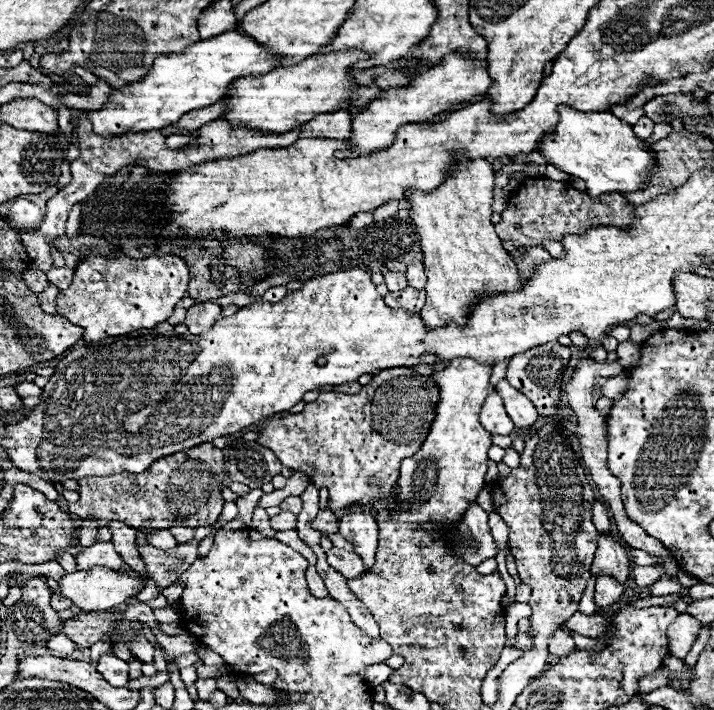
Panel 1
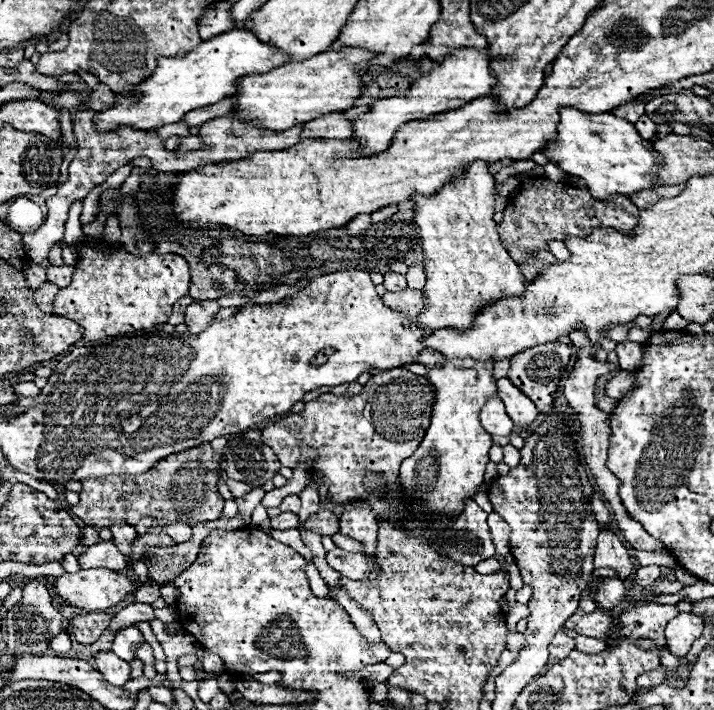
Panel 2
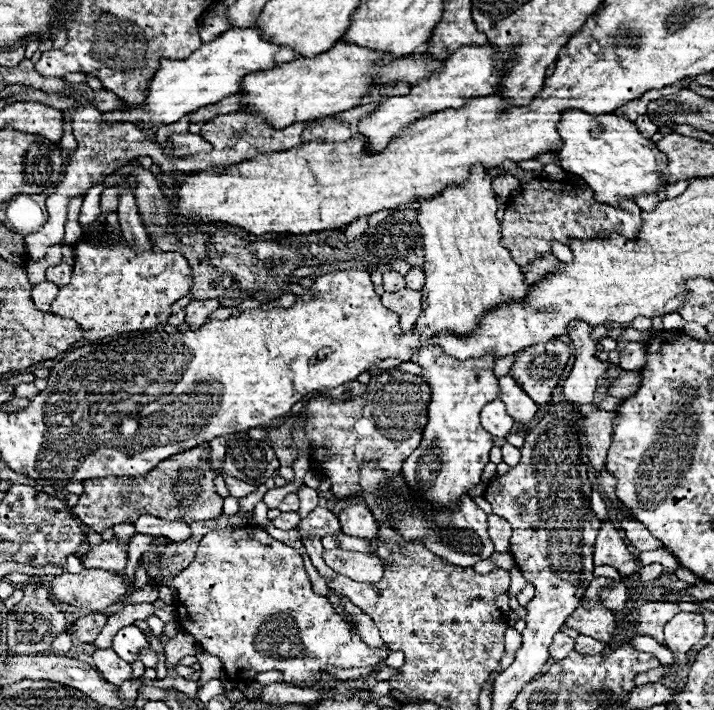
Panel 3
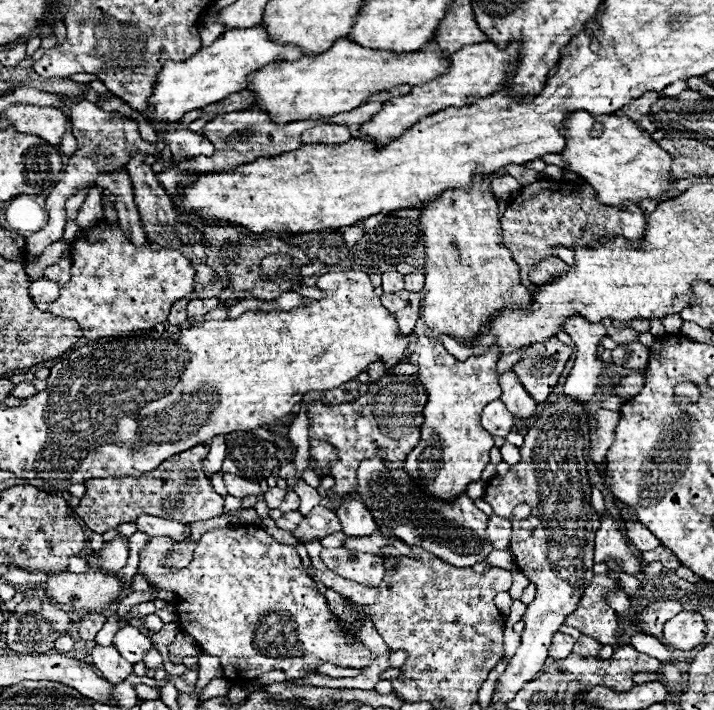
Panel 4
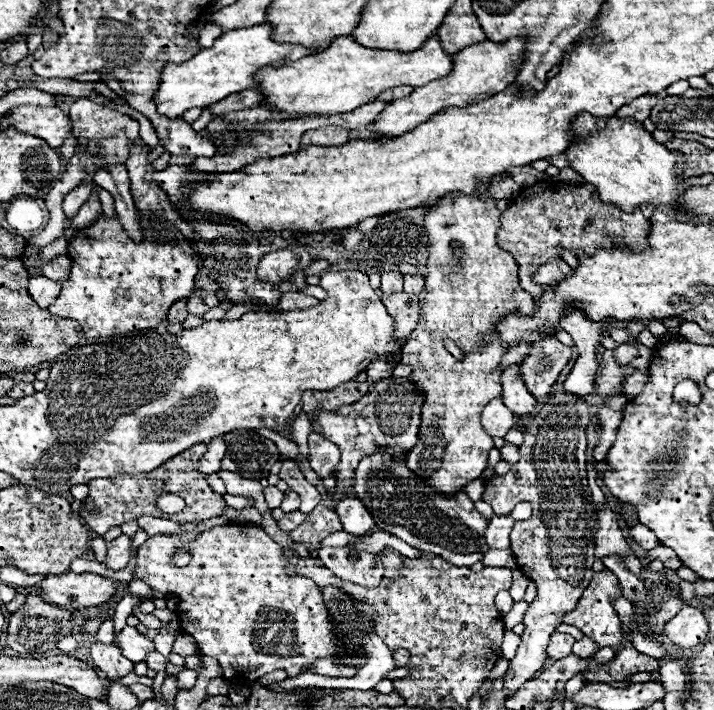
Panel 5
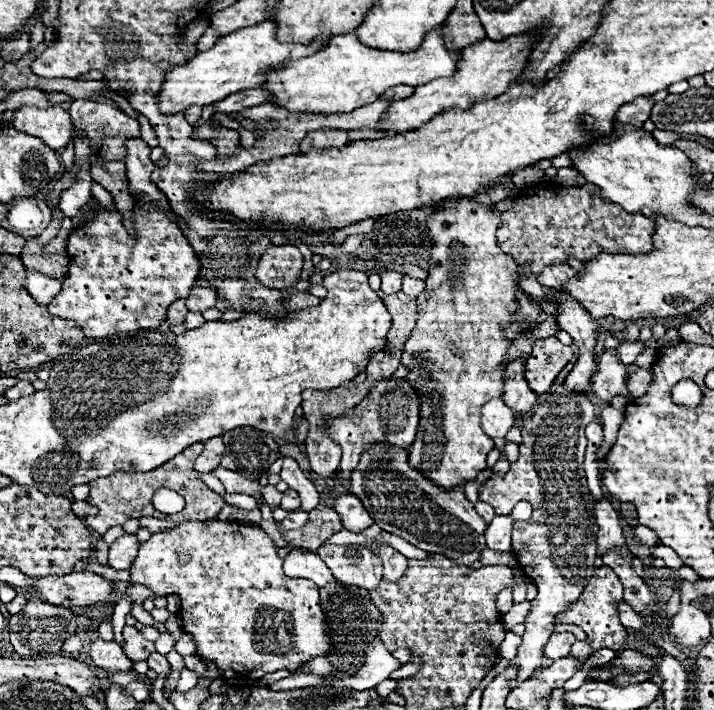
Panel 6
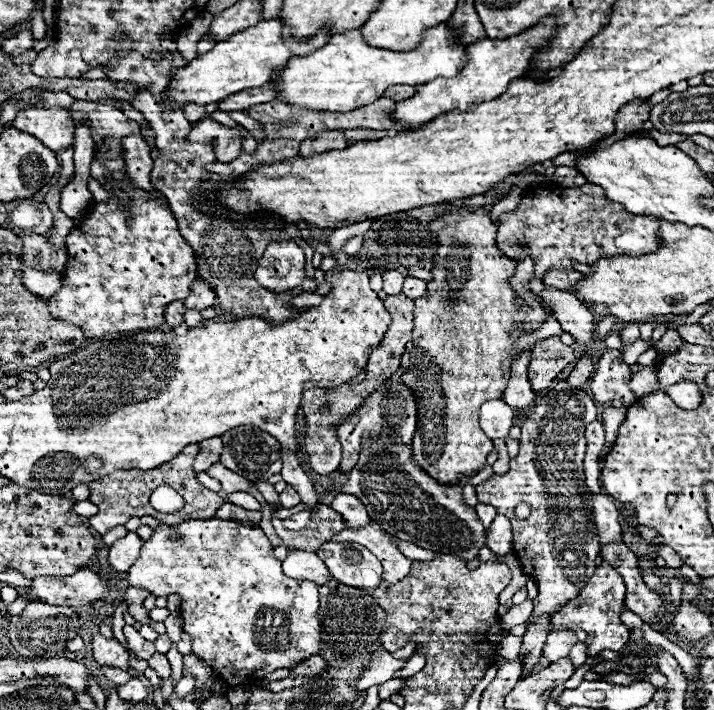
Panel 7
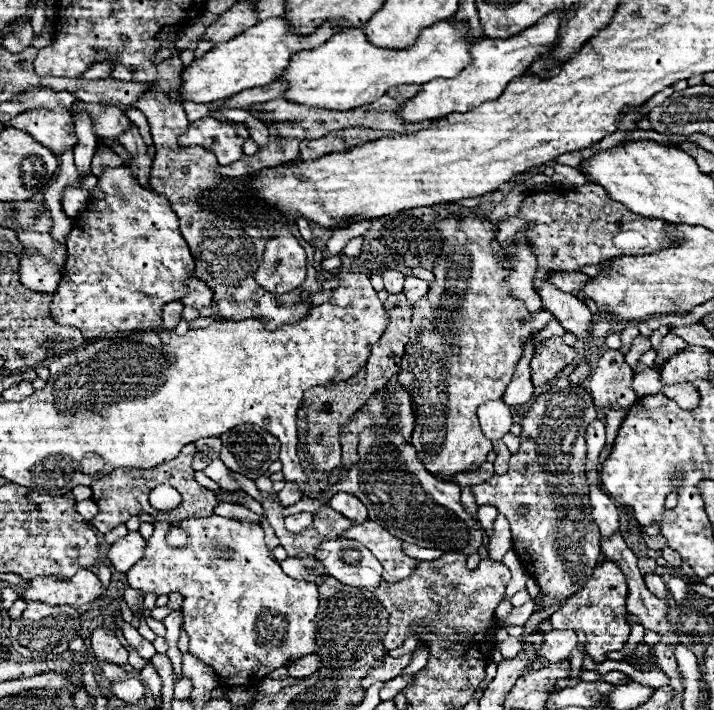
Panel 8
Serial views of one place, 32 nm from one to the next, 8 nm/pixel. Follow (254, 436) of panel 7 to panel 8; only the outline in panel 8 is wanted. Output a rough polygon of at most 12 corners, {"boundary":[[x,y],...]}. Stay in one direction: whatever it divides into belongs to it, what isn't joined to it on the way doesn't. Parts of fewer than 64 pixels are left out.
{"boundary":[[252,424],[228,430],[220,460],[256,480],[280,442]]}

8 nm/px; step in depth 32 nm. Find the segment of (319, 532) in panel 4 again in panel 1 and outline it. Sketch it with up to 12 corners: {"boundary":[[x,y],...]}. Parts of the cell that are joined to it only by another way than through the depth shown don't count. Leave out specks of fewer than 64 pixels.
{"boundary":[[320,510],[310,526],[318,532],[336,534],[338,518],[330,510]]}

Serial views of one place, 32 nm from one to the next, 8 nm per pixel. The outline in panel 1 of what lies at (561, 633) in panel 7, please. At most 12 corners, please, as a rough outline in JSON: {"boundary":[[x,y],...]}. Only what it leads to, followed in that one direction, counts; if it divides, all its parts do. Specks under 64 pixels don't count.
{"boundary":[[556,630],[548,650],[564,658],[574,650],[574,640],[564,630]]}

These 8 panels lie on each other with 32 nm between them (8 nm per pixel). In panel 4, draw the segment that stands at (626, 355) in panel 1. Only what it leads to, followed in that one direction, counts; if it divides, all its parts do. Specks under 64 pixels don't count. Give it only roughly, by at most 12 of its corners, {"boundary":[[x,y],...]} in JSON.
{"boundary":[[640,342],[626,344],[634,354],[624,362],[624,368],[644,370],[650,350]]}

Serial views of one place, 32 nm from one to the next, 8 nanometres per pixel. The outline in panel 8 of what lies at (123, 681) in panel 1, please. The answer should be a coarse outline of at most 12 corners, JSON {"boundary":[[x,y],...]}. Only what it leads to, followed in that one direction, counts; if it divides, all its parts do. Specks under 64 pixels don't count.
{"boundary":[[102,622],[92,632],[96,658],[126,664],[128,652]]}

